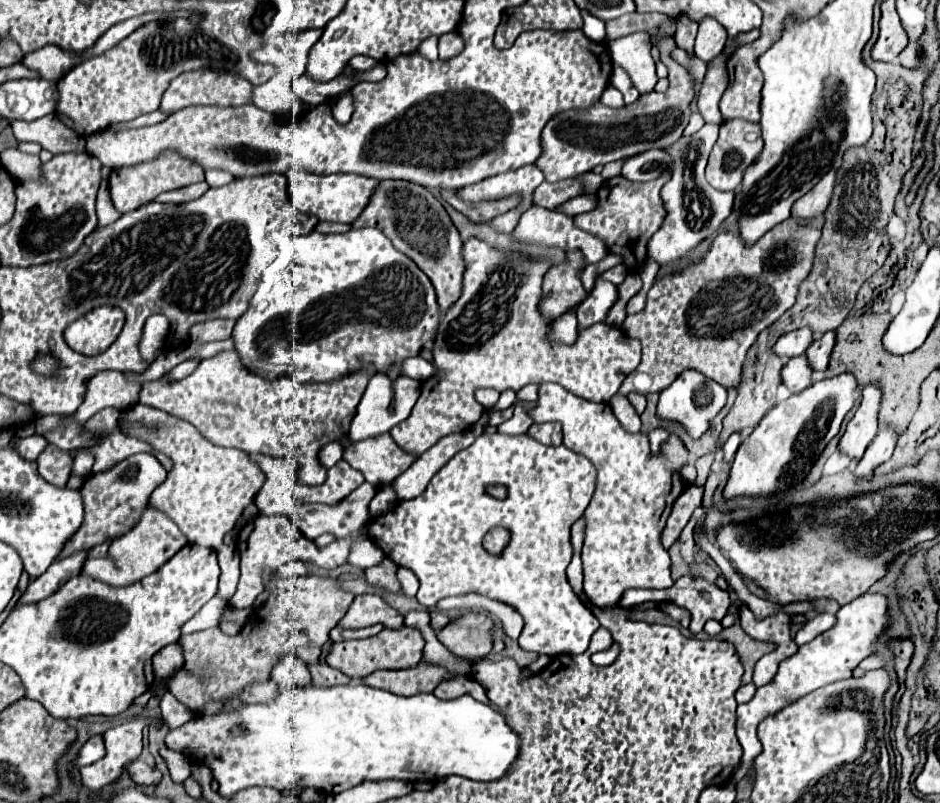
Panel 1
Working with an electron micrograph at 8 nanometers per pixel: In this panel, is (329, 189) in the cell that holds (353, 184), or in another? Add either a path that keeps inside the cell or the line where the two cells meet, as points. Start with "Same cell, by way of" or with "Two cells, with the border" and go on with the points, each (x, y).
Same cell, by way of (339, 189)

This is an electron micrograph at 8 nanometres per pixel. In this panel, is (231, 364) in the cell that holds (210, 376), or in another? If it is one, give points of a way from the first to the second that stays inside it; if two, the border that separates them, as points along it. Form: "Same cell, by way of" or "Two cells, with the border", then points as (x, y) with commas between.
Same cell, by way of (220, 370)

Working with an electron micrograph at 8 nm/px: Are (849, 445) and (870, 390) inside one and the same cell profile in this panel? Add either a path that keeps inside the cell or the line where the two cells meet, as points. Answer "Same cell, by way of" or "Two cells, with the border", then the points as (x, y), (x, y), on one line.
Same cell, by way of (858, 431)

